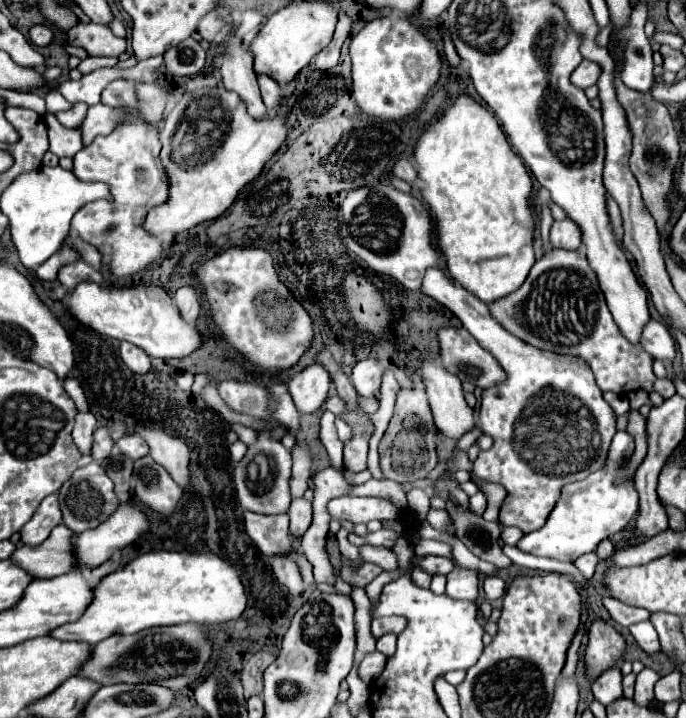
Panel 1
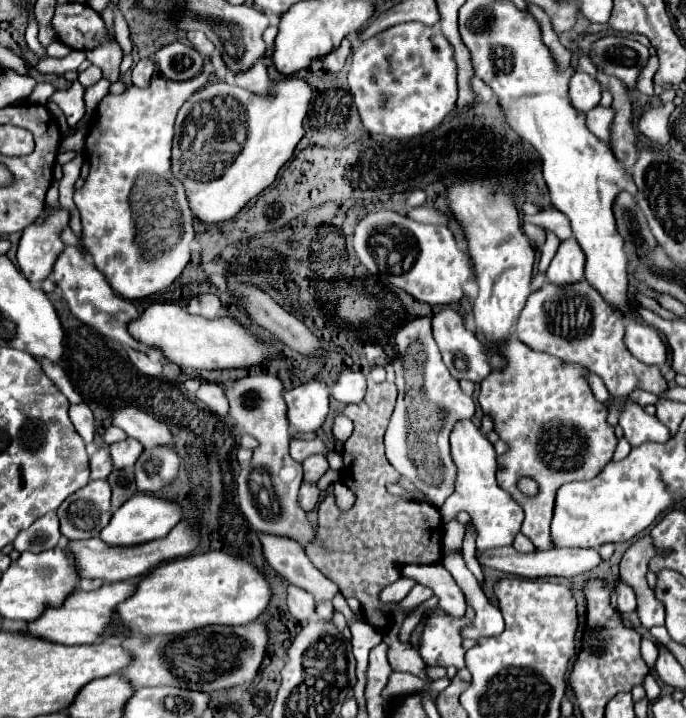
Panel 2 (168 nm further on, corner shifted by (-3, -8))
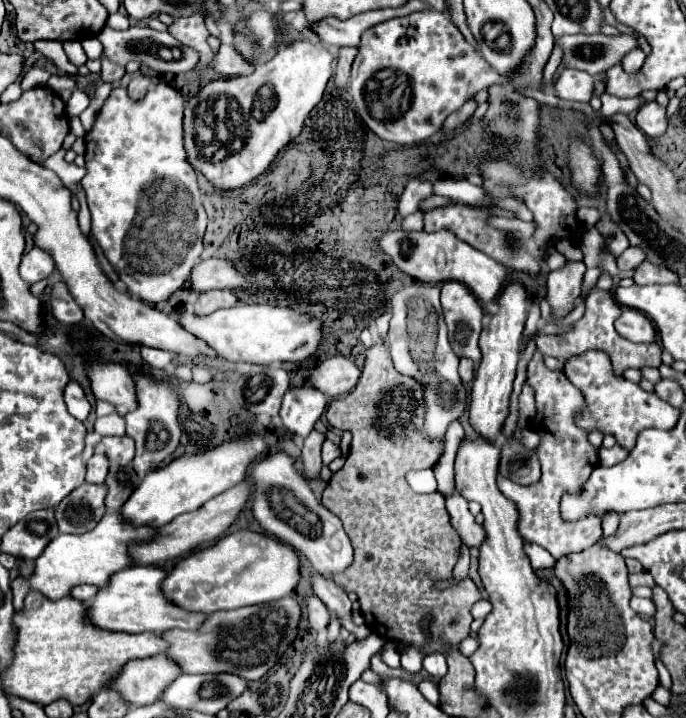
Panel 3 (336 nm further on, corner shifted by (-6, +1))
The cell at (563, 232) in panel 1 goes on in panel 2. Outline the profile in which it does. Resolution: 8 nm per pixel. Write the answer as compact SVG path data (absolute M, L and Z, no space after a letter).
M575 238L561 240L557 254L547 268L547 280L559 286L577 282L583 278L583 264L585 256L581 246L575 242Z

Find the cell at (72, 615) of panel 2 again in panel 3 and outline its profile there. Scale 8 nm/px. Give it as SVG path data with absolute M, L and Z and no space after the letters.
M134 565L126 571L114 573L110 585L100 589L96 599L88 607L90 621L102 629L122 629L126 633L142 633L154 631L162 635L168 629L198 629L204 621L204 613L192 613L172 605L168 597L164 597L162 581L168 575L164 567L158 565Z

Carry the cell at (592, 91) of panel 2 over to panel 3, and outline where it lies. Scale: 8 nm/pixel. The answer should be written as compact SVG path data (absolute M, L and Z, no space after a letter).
M564 69L554 83L554 93L562 101L588 103L592 99L592 89L594 77L576 69Z

